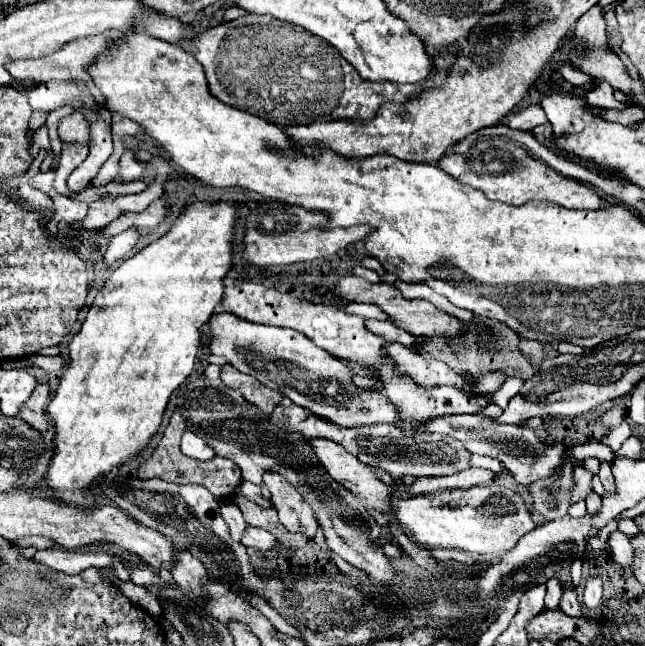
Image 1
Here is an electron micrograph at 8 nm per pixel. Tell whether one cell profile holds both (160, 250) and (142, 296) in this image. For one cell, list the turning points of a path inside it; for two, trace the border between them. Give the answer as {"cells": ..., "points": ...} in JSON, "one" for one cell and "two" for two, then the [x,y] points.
{"cells":"one","points":[[154,273]]}

